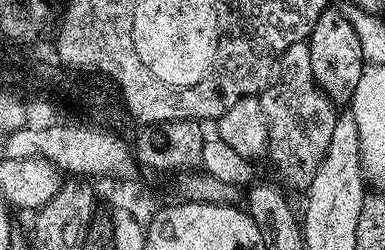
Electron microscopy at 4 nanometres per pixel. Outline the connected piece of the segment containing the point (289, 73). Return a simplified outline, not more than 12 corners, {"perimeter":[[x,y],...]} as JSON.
{"perimeter":[[308,42],[282,53],[259,98],[267,155],[307,189],[339,114],[311,73]]}

